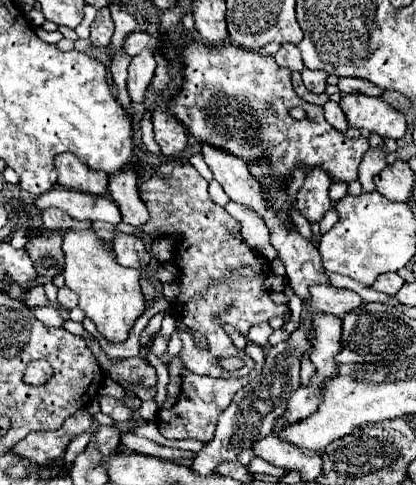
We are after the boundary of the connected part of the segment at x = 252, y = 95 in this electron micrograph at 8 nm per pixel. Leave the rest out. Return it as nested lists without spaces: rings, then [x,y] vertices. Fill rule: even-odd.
[[[191,42],[183,50],[183,62],[185,62],[185,82],[181,92],[169,102],[169,110],[189,128],[189,132],[199,142],[209,142],[213,146],[219,146],[245,162],[259,162],[261,158],[267,158],[267,164],[271,166],[271,172],[259,180],[261,184],[271,186],[273,178],[287,176],[291,178],[293,168],[303,164],[309,172],[313,166],[321,166],[331,180],[335,182],[351,182],[357,180],[357,166],[363,160],[363,154],[369,150],[369,142],[365,138],[349,140],[339,130],[329,126],[323,118],[323,108],[303,102],[293,86],[291,86],[291,70],[281,68],[275,64],[273,56],[265,56],[261,52],[243,50],[231,44],[223,44],[219,48],[207,46],[201,42]],[[291,108],[303,108],[307,118],[295,120],[289,110]]]

